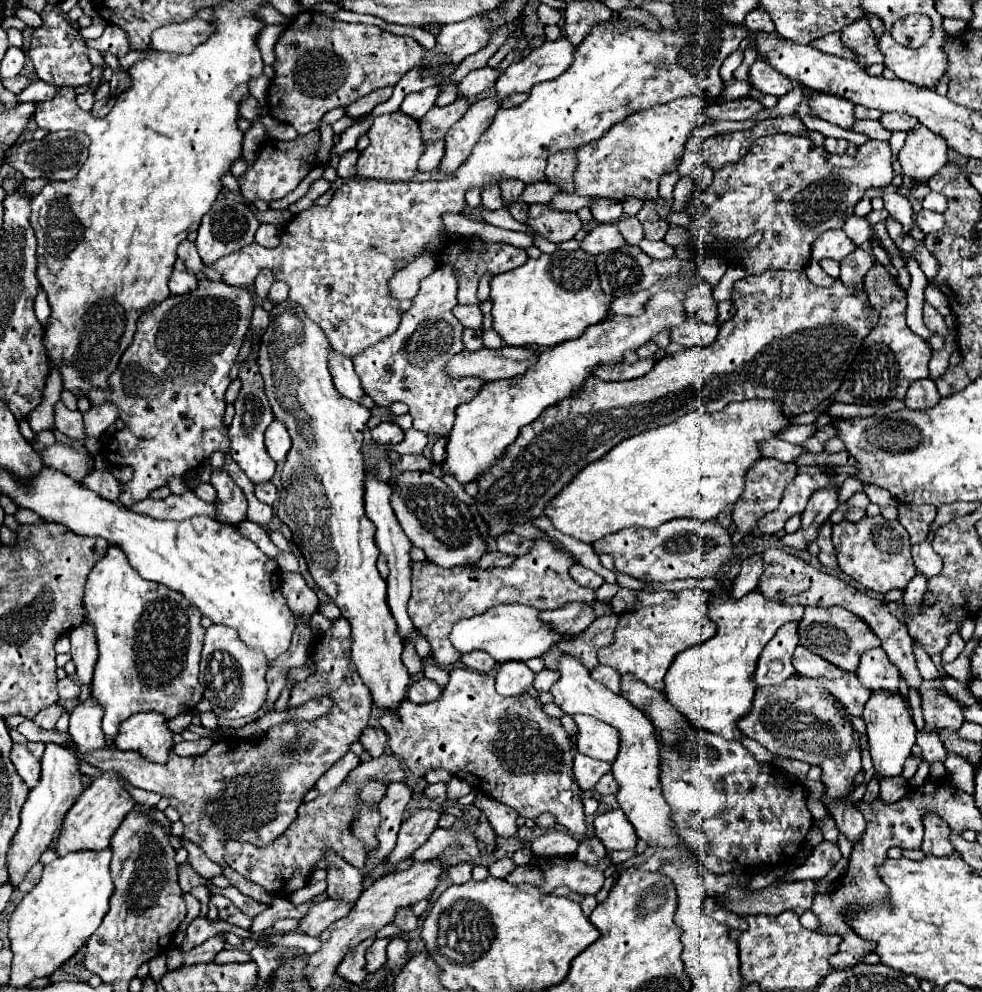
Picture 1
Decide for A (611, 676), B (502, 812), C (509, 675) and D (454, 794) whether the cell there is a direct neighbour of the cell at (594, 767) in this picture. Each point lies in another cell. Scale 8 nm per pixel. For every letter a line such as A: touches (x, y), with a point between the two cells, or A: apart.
A: apart
B: apart
C: apart
D: apart

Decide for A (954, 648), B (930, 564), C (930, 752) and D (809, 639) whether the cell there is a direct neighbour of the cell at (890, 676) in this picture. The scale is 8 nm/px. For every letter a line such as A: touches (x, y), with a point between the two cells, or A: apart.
A: apart
B: apart
C: apart
D: touches (862, 653)

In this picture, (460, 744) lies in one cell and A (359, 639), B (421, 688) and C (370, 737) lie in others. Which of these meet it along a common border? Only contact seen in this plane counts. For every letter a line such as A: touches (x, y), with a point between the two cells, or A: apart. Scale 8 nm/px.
A: touches (397, 706)
B: touches (425, 702)
C: touches (387, 737)

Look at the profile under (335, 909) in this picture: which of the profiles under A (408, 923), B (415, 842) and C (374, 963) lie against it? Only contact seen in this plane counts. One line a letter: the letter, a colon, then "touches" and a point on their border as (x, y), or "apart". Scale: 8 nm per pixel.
A: apart
B: apart
C: apart

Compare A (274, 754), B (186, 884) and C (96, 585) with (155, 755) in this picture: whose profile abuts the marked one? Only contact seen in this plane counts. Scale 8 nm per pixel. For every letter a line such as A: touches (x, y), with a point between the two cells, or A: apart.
A: touches (142, 754)
B: apart
C: touches (135, 714)

